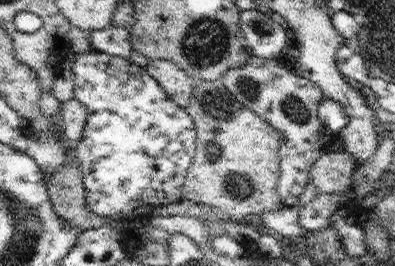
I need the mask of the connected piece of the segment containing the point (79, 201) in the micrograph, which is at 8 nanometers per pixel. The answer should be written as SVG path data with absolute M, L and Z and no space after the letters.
M66 164L61 170L46 178L52 209L63 221L67 221L80 232L98 229L104 223L86 203L83 176L78 164Z

